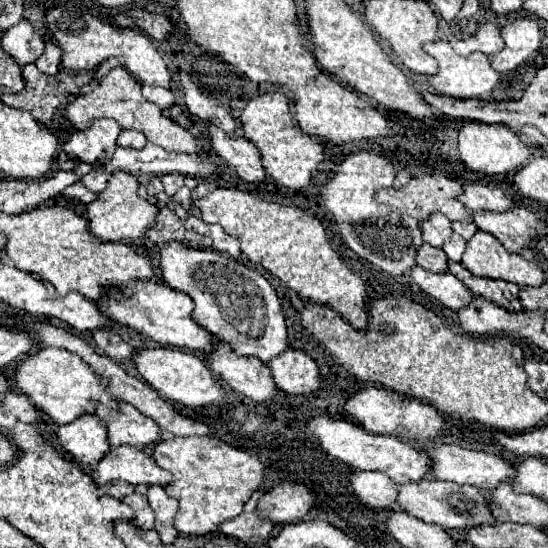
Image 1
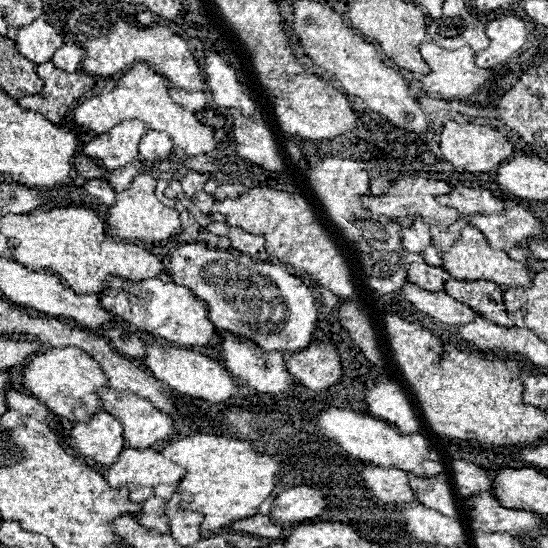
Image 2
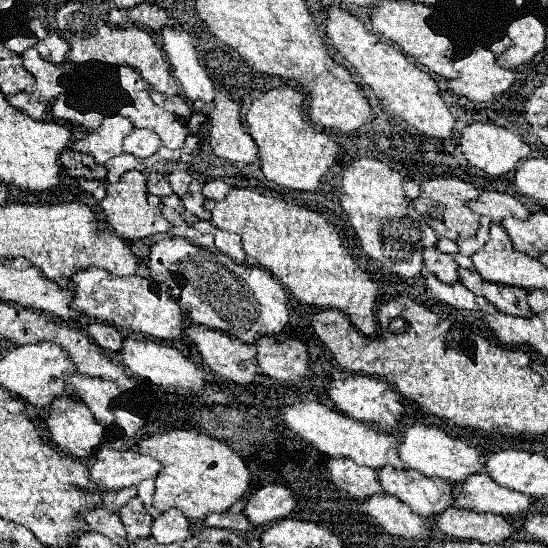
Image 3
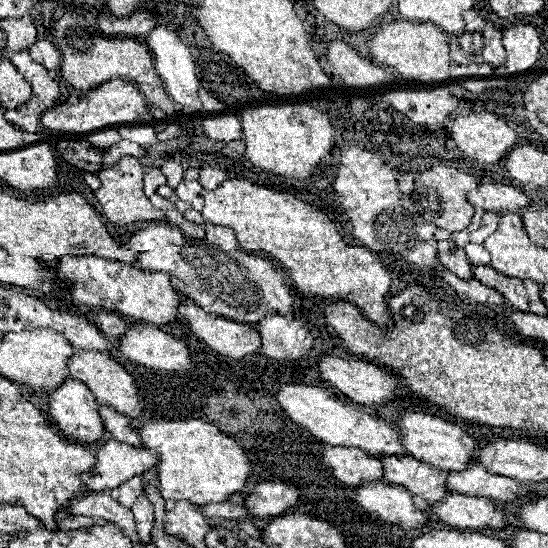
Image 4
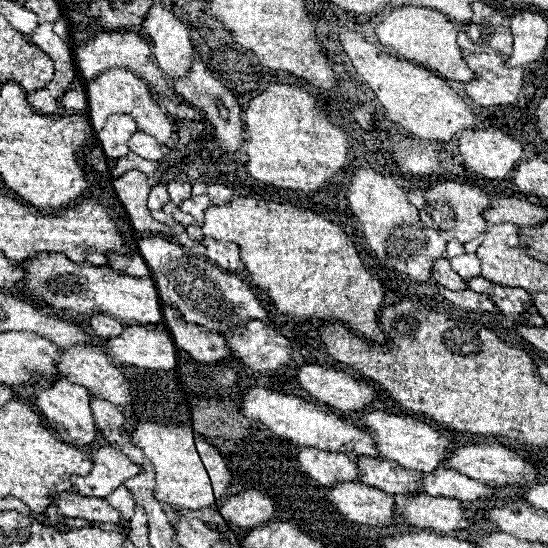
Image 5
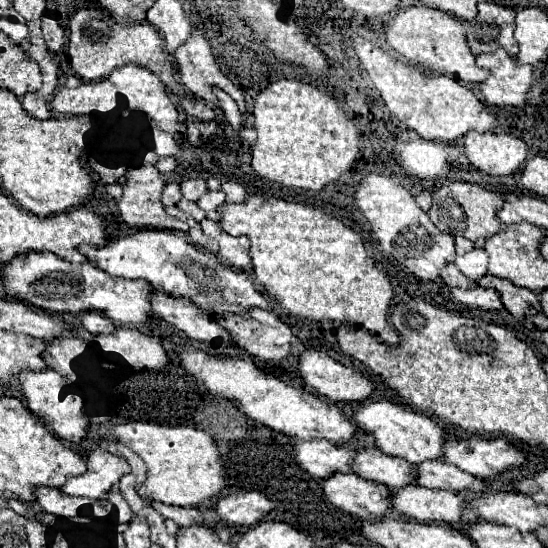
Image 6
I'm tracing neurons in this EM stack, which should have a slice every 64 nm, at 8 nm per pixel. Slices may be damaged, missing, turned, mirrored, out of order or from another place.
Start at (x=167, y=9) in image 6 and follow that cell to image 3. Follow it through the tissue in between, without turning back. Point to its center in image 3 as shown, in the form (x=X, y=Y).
(x=179, y=46)

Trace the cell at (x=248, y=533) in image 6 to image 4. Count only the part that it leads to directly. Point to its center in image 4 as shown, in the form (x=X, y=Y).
(x=301, y=544)

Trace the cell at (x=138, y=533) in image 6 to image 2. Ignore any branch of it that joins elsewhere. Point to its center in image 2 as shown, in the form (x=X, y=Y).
(x=153, y=518)

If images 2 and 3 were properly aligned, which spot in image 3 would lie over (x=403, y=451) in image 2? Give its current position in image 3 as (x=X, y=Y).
(x=378, y=452)

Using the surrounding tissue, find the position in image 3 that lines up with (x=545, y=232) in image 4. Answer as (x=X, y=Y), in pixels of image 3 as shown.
(x=537, y=244)

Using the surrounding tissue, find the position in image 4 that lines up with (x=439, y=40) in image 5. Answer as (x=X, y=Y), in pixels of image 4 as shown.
(x=435, y=56)

